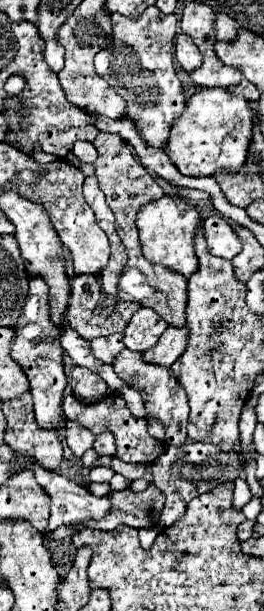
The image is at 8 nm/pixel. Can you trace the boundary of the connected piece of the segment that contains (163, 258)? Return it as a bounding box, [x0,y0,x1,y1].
[137,196,201,278]

